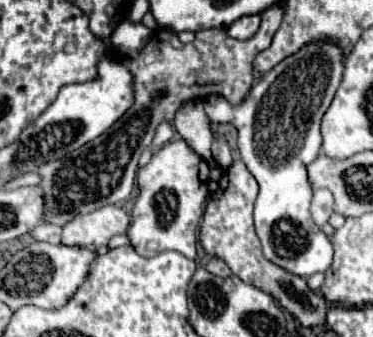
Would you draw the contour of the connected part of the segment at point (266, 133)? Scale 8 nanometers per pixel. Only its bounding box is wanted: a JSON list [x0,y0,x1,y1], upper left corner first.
[204,42,344,278]

